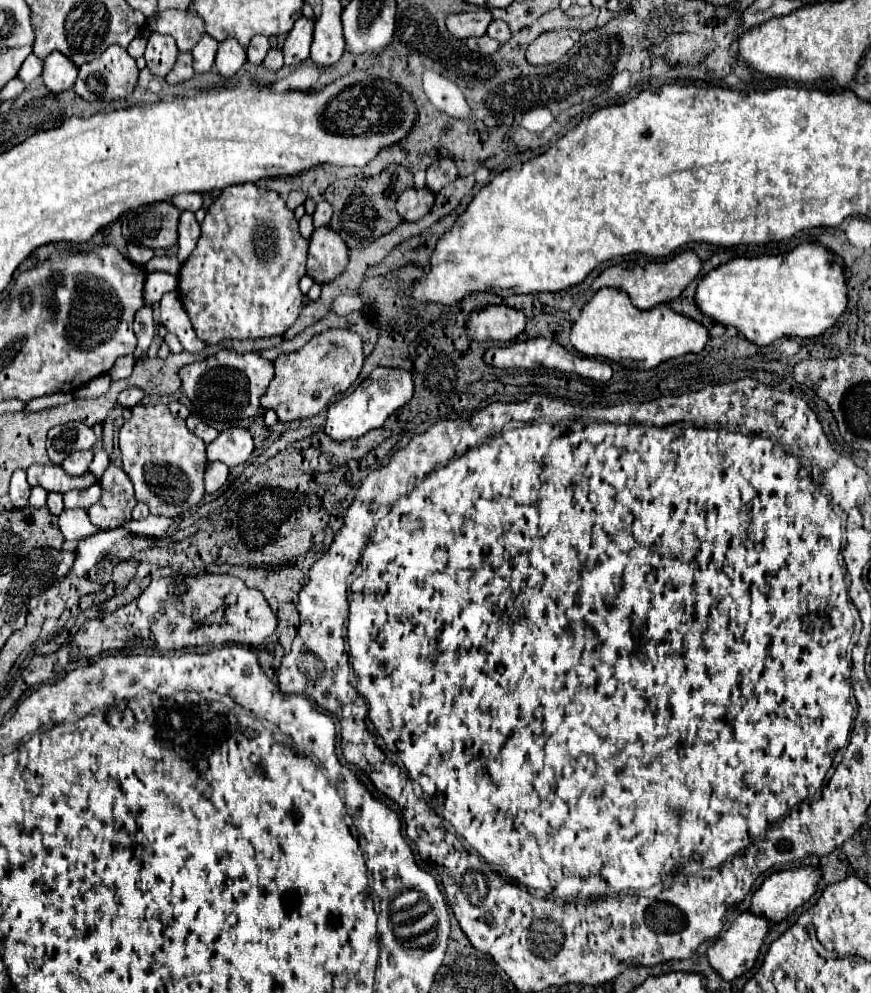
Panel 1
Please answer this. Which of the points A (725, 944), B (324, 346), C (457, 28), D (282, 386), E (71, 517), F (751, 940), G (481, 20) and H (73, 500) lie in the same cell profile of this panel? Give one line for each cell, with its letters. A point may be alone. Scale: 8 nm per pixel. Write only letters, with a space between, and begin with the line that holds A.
A F
B D
C G
E
H

